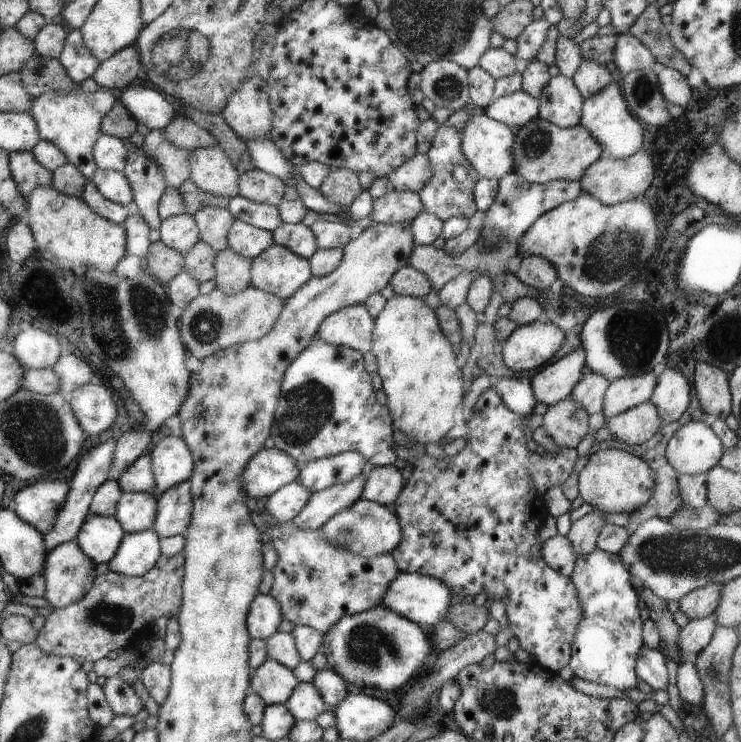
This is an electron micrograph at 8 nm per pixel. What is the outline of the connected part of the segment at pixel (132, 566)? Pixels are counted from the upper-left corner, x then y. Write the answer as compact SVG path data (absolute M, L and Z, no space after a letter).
M152 529L127 534L116 556L108 562L109 571L128 577L148 574L162 555L161 541Z

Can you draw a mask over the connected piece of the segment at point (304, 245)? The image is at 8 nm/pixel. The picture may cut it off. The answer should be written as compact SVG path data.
M284 223L279 229L274 230L275 243L288 248L301 258L310 259L317 250L316 238L308 226L301 223Z

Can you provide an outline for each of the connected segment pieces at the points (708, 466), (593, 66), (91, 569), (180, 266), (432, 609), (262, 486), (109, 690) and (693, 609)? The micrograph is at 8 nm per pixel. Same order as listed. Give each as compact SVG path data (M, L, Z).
M698 420L680 426L665 451L666 461L679 475L709 472L723 455L724 446L716 432Z
M583 60L574 76L572 76L572 82L579 88L580 94L584 96L584 101L586 101L596 92L600 92L604 86L611 84L613 78L610 67L602 66L594 60Z
M70 540L56 546L48 552L46 559L43 572L46 592L44 592L43 599L48 600L54 609L66 608L76 604L95 585L98 576L96 575L97 565L80 550L80 544L76 540Z
M158 240L151 244L146 262L148 262L147 273L158 282L167 285L172 278L183 272L186 255Z
M402 573L396 578L396 582L392 582L392 586L388 586L386 590L386 598L384 598L383 606L390 608L392 612L420 624L420 626L428 626L432 628L446 620L448 612L450 612L452 590L438 578L432 578L432 576L420 575L417 573Z
M274 448L260 450L246 468L248 470L240 480L242 490L252 498L265 500L282 486L297 481L302 464L286 452Z
M119 676L108 678L102 687L106 701L116 715L137 716L144 708L133 686L121 680Z
M708 584L680 598L679 610L690 620L711 616L720 604L722 585Z

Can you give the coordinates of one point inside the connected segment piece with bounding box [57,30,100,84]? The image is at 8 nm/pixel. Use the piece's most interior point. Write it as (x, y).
(80, 64)

